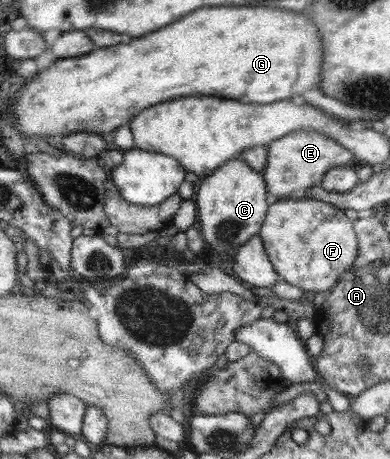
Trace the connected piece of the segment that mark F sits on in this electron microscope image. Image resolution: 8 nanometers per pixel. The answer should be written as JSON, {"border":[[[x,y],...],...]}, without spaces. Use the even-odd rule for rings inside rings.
{"border":[[[278,199],[270,205],[266,221],[259,235],[266,245],[267,255],[273,262],[275,271],[290,285],[295,285],[307,295],[327,293],[338,283],[342,272],[351,268],[358,255],[357,234],[351,229],[351,221],[343,215],[344,211],[336,209],[327,202],[315,199]]]}

